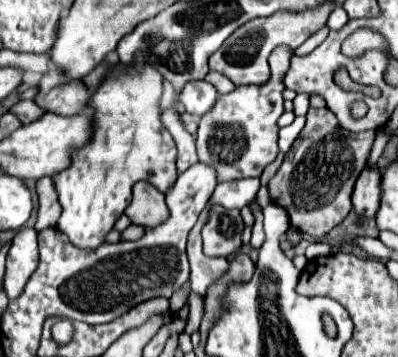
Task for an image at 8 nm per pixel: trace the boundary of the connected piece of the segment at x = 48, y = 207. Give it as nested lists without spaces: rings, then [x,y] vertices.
[[[51,176],[37,180],[37,194],[39,194],[39,210],[37,210],[35,230],[55,226],[57,220],[59,220],[61,206],[59,206],[57,190],[55,190],[55,184],[53,184]]]

